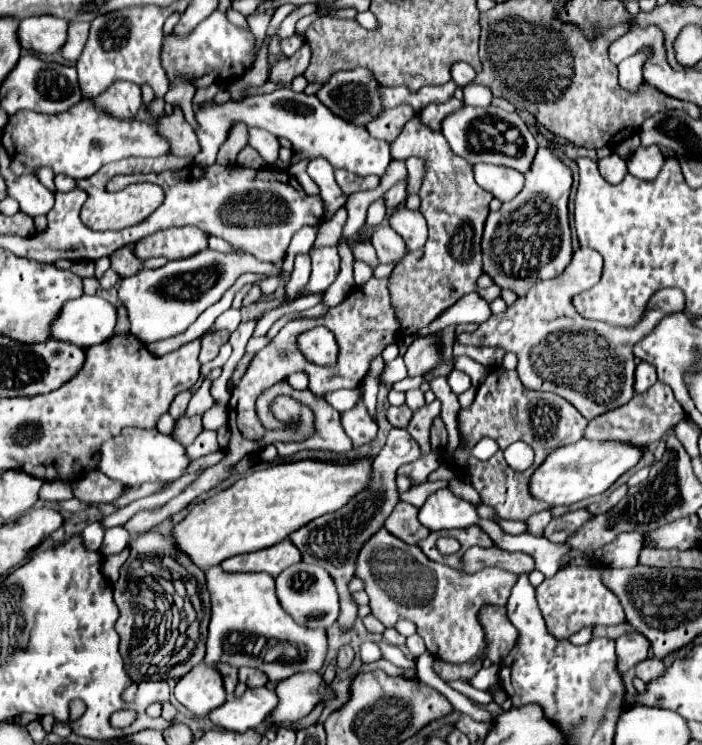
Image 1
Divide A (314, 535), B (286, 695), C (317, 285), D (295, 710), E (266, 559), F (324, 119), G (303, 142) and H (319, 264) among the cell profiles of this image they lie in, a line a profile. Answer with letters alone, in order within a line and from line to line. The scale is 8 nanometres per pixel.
A
B D
C H
E
F G

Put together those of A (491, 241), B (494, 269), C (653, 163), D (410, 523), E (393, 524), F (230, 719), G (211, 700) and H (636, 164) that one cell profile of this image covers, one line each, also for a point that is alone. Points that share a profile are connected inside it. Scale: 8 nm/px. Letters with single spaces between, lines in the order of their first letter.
A B
C H
D E
F
G

